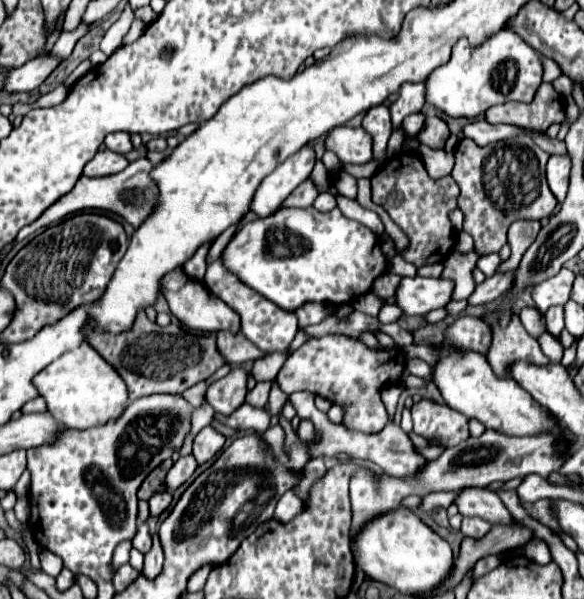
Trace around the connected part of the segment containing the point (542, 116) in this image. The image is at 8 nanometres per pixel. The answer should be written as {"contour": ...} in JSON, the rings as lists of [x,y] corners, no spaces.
{"contour":[[[542,83],[532,103],[510,101],[490,107],[490,111],[484,113],[484,119],[488,123],[512,123],[526,129],[546,131],[550,123],[560,123],[564,119],[564,99],[550,83]]]}

